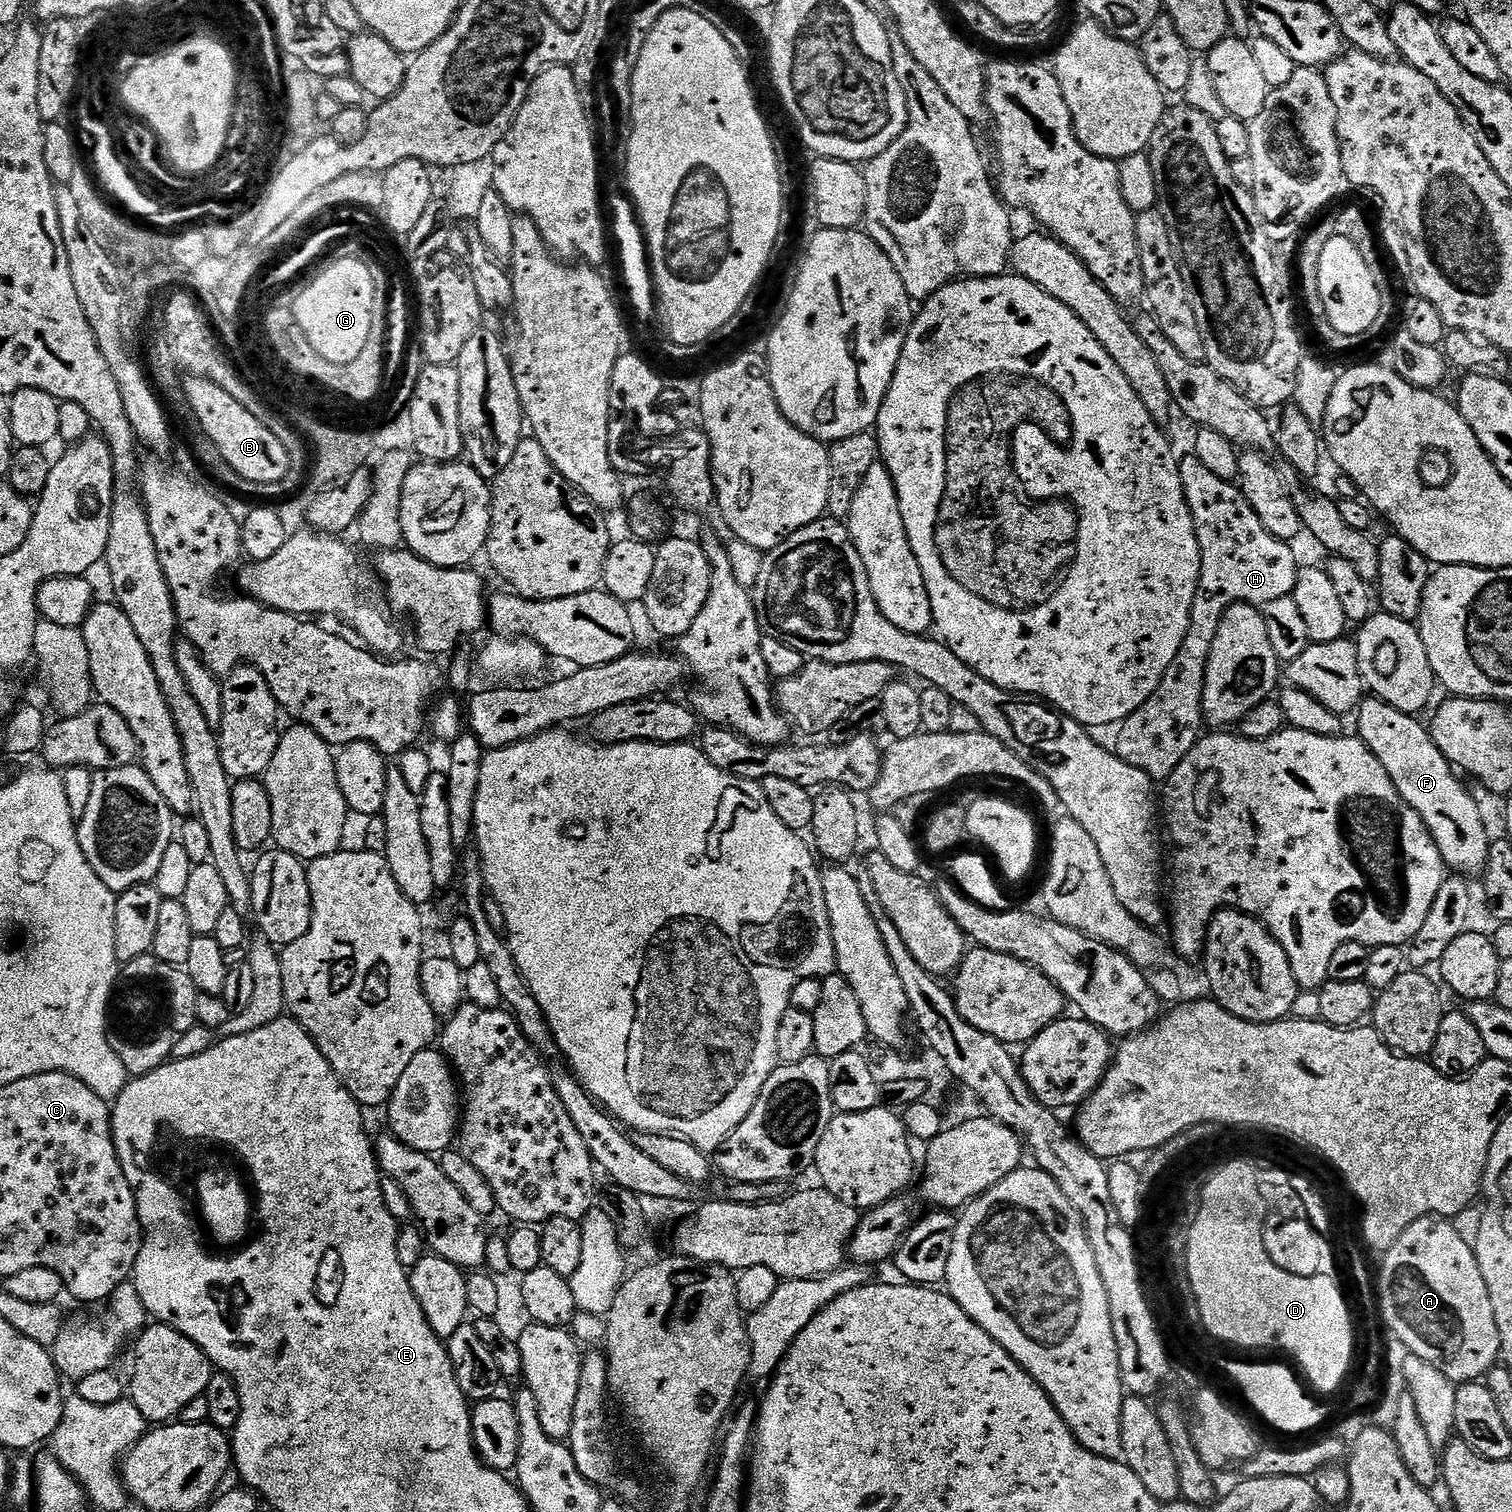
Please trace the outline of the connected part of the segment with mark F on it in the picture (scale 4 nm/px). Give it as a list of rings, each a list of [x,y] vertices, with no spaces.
[[[1377,698],[1361,699],[1355,716],[1355,731],[1378,758],[1378,762],[1382,762],[1404,801],[1418,810],[1419,816],[1432,831],[1447,867],[1453,873],[1468,878],[1472,878],[1475,872],[1483,873],[1488,867],[1490,847],[1484,816],[1475,798],[1460,785],[1453,765],[1449,764],[1442,750],[1438,750],[1432,741],[1431,731],[1425,725],[1423,728],[1415,715],[1398,710]]]

